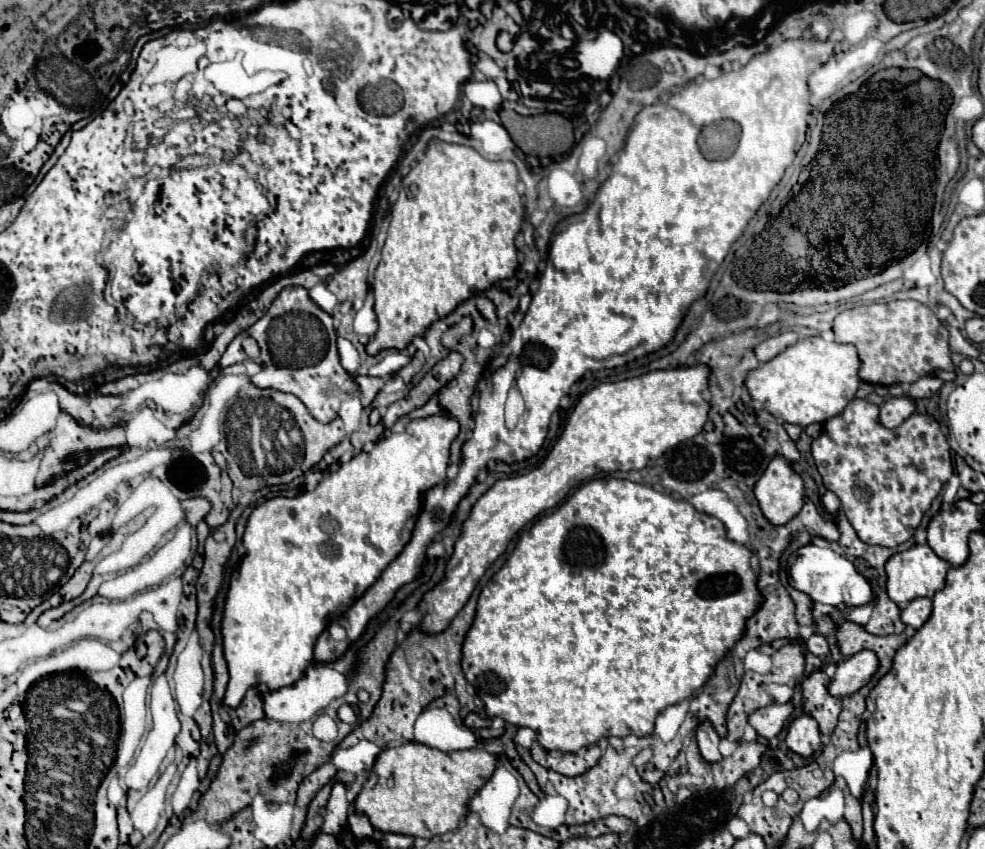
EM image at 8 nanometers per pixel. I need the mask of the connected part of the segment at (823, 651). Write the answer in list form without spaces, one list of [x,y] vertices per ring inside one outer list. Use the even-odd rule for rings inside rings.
[[[820,634],[810,636],[810,638],[806,640],[806,648],[808,648],[808,652],[812,652],[814,656],[820,656],[820,658],[830,656],[828,642],[826,642],[826,638],[824,638],[824,636],[820,636]]]

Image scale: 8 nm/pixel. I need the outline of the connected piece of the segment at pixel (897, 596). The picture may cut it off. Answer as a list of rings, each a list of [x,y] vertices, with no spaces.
[[[916,544],[914,548],[894,554],[886,562],[886,574],[888,574],[888,596],[896,604],[906,604],[912,602],[914,598],[928,596],[932,598],[940,588],[944,588],[944,578],[948,572],[950,564],[942,558],[938,558],[928,544]]]

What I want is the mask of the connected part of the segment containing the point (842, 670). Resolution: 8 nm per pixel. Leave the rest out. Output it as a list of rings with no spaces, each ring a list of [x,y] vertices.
[[[862,650],[846,660],[842,660],[836,668],[836,676],[830,682],[830,692],[834,696],[850,696],[858,692],[862,686],[870,682],[870,678],[876,674],[880,666],[880,660],[876,652]]]

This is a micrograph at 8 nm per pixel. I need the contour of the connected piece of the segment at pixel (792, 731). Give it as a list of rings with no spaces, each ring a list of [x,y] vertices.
[[[810,716],[796,718],[788,728],[786,746],[804,758],[810,758],[816,752],[820,752],[822,744],[820,744],[820,730],[816,720]]]

